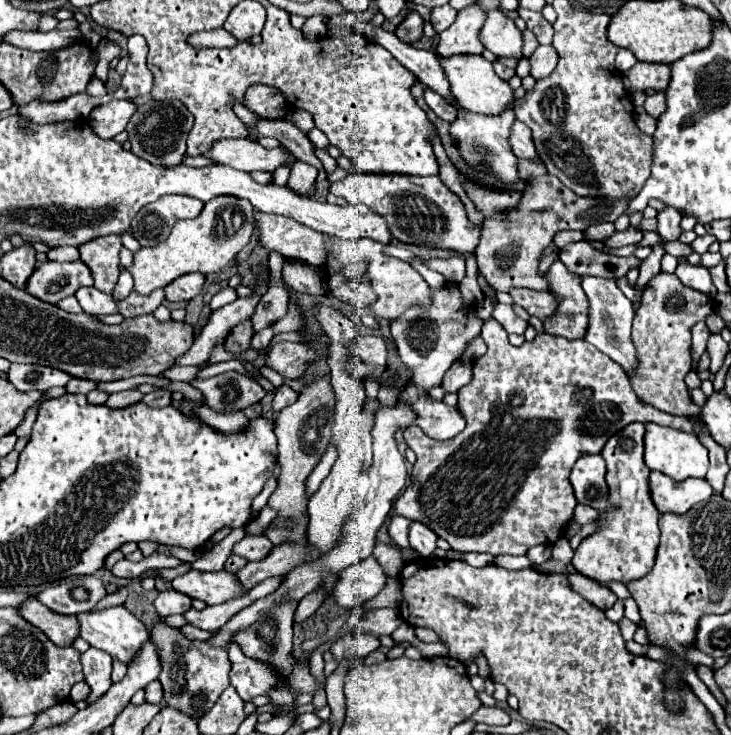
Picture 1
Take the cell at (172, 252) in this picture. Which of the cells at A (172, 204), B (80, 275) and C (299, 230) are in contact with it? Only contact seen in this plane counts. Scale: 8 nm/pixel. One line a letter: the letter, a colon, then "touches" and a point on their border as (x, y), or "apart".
A: touches (173, 226)
B: apart
C: touches (252, 220)

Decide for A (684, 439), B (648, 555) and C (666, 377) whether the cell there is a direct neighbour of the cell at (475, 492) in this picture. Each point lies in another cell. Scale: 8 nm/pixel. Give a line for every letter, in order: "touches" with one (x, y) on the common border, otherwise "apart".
A: touches (669, 427)
B: touches (619, 431)
C: touches (653, 405)

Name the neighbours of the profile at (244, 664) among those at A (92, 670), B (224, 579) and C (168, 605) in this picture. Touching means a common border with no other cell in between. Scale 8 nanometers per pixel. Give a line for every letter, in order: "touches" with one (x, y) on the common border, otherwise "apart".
A: apart
B: apart
C: apart

